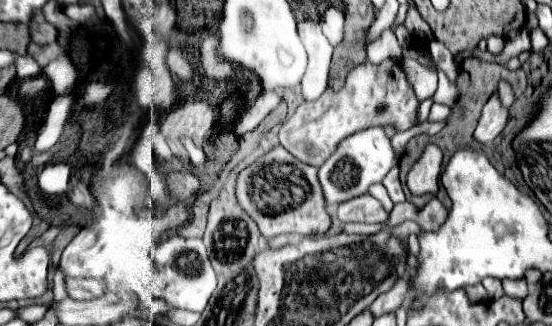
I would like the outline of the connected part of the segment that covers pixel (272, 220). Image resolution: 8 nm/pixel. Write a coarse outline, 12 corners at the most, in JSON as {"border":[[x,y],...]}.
{"border":[[283,146],[239,172],[265,238],[331,226],[317,168]]}

